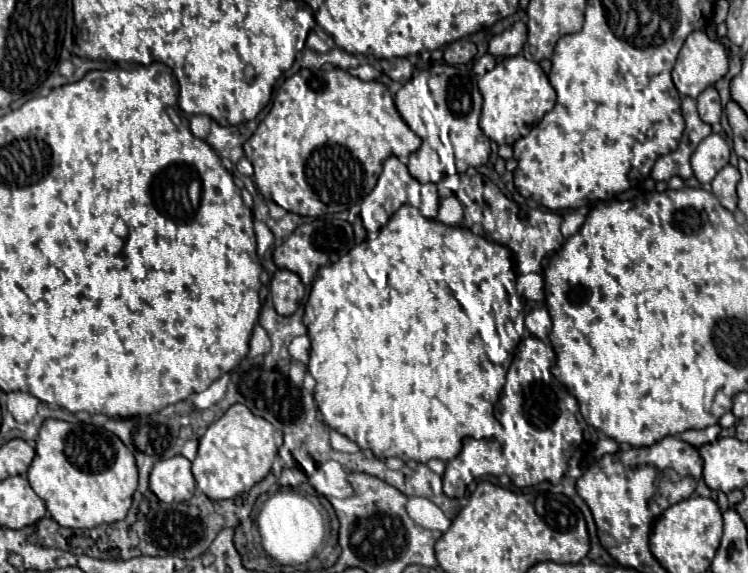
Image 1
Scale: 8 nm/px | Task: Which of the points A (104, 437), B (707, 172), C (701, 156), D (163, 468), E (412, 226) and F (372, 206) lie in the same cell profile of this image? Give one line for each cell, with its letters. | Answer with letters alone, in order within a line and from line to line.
A
B C
D
E
F

